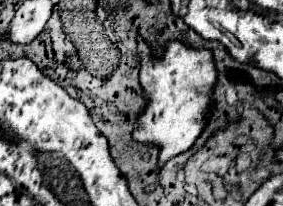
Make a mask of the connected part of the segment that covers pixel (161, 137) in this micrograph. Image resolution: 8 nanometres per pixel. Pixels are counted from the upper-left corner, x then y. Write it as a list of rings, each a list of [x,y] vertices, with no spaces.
[[[138,38],[138,50],[142,58],[140,84],[148,96],[146,110],[138,116],[134,124],[134,140],[156,142],[160,146],[160,166],[188,150],[200,136],[210,106],[210,92],[216,82],[216,68],[212,62],[212,52],[186,48],[180,42],[170,42],[162,58],[152,58],[148,46]]]

